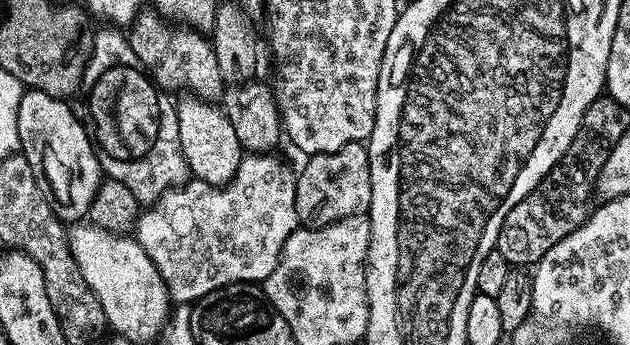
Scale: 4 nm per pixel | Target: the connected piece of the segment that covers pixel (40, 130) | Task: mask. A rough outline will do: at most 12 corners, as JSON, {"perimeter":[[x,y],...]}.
{"perimeter":[[24,89],[21,153],[60,219],[90,215],[105,175],[80,115]]}

